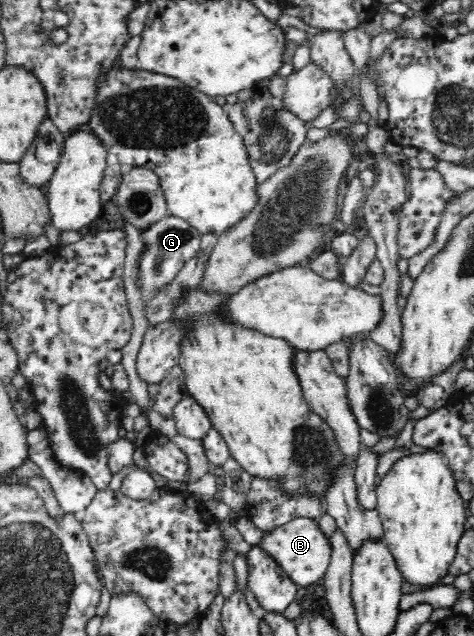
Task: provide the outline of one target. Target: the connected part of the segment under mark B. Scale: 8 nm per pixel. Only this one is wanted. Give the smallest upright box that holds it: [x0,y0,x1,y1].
[260,517,332,587]

